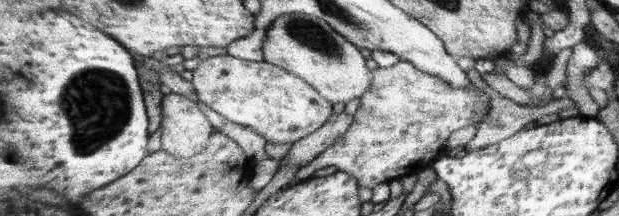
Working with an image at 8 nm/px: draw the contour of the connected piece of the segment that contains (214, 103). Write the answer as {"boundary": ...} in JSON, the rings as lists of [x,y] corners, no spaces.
{"boundary":[[[230,54],[219,55],[202,61],[195,74],[193,83],[202,102],[233,122],[252,127],[267,138],[268,142],[296,143],[323,128],[334,113],[334,103],[324,98],[312,84],[299,75],[267,61],[253,62]]]}

